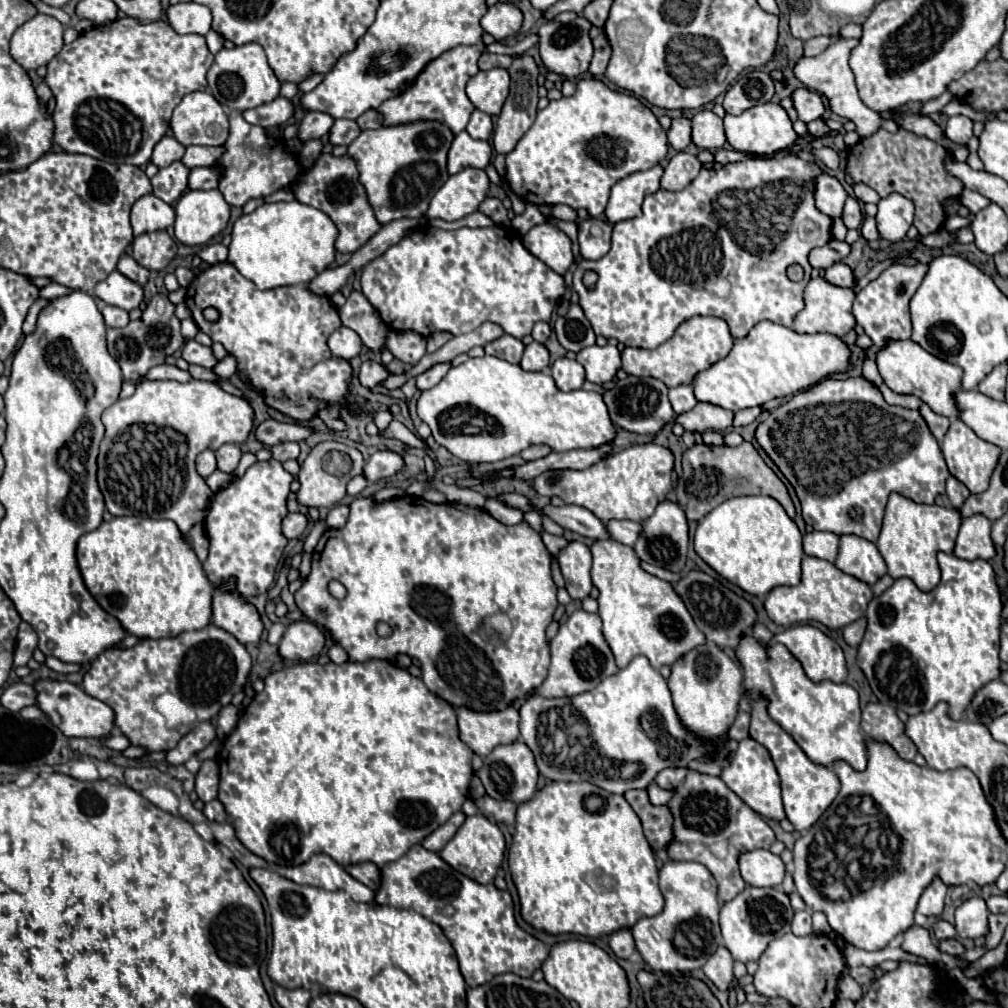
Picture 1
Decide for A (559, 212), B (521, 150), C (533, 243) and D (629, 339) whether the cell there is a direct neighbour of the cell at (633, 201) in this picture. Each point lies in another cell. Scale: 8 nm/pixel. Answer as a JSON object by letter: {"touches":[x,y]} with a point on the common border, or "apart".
{"A":"apart","B":{"touches":[624,178]},"C":"apart","D":{"touches":[641,208]}}

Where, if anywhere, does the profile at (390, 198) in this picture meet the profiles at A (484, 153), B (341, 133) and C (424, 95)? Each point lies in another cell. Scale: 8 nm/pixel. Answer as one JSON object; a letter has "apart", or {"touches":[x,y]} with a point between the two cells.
{"A":{"touches":[447,155]},"B":{"touches":[354,138]},"C":{"touches":[422,120]}}

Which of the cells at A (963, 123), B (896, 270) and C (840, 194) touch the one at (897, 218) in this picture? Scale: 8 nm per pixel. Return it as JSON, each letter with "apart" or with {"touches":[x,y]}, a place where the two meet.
{"A":"apart","B":"apart","C":"apart"}

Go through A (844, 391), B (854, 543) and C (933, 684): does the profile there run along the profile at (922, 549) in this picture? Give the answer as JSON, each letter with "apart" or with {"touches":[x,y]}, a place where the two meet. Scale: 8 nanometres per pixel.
{"A":{"touches":[886,504]},"B":{"touches":[882,556]},"C":{"touches":[939,570]}}

